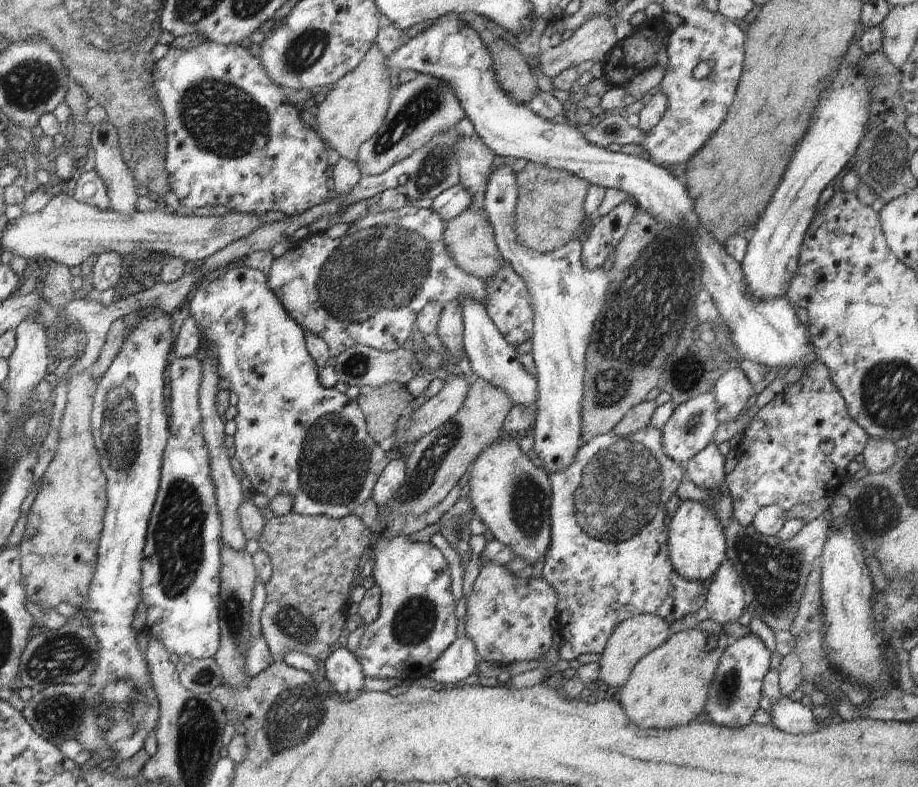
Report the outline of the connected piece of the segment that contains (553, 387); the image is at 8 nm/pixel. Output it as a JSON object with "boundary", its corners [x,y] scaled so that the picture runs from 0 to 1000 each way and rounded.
{"boundary":[[[547,207],[533,221],[531,240],[528,244],[526,266],[531,269],[534,285],[536,286],[539,309],[546,325],[551,329],[562,348],[574,361],[578,374],[578,390],[582,395],[580,452],[585,470],[585,527],[582,535],[581,571],[590,582],[593,597],[599,601],[607,601],[618,596],[624,588],[627,576],[634,564],[634,507],[635,507],[635,480],[637,471],[639,440],[643,437],[646,412],[654,399],[655,389],[661,380],[662,370],[669,358],[671,343],[659,343],[657,339],[639,342],[633,332],[634,301],[623,302],[612,315],[598,321],[587,321],[578,315],[569,313],[561,304],[561,264],[564,252],[563,221],[558,215],[558,208]]]}

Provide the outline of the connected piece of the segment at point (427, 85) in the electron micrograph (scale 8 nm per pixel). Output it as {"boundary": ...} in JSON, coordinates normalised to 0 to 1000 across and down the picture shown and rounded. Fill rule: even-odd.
{"boundary":[[[458,93],[450,103],[437,105],[436,111],[428,116],[416,160],[405,175],[392,186],[387,207],[394,222],[416,221],[428,208],[438,206],[452,191],[459,189],[476,168],[489,164],[507,149],[508,144],[504,135],[485,104]]]}

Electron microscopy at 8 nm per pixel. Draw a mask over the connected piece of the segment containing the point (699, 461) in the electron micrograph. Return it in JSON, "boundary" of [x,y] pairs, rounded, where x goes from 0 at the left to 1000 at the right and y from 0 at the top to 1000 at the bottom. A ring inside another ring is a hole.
{"boundary":[[[776,560],[745,591],[752,610],[760,620],[773,624],[775,630],[771,635],[778,630],[776,623],[786,620],[790,612],[789,583],[790,579],[783,573],[783,567]]]}

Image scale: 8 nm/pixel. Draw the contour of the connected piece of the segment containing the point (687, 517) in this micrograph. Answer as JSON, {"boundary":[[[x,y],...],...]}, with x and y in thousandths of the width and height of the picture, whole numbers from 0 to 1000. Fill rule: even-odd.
{"boundary":[[[743,637],[728,666],[729,708],[735,726],[753,738],[775,737],[780,723],[792,710],[788,667],[768,638]]]}

